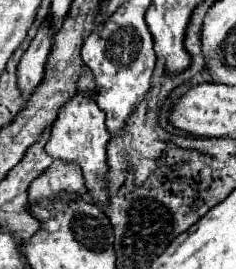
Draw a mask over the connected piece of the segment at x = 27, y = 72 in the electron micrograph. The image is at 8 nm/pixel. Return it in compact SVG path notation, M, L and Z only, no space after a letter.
M44 20L36 32L36 38L32 40L30 48L24 52L20 66L18 66L18 88L20 92L34 92L38 82L44 78L44 64L52 46L54 30L48 20Z

